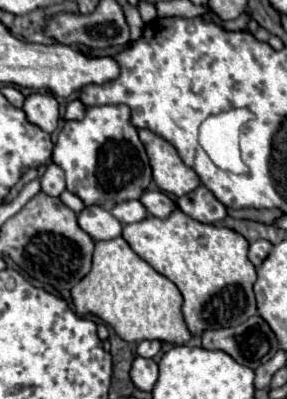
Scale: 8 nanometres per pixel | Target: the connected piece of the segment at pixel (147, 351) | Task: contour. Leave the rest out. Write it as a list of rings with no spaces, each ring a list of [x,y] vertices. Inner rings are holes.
[[[141,341],[137,345],[137,355],[139,357],[155,357],[161,349],[161,343],[159,341]]]

